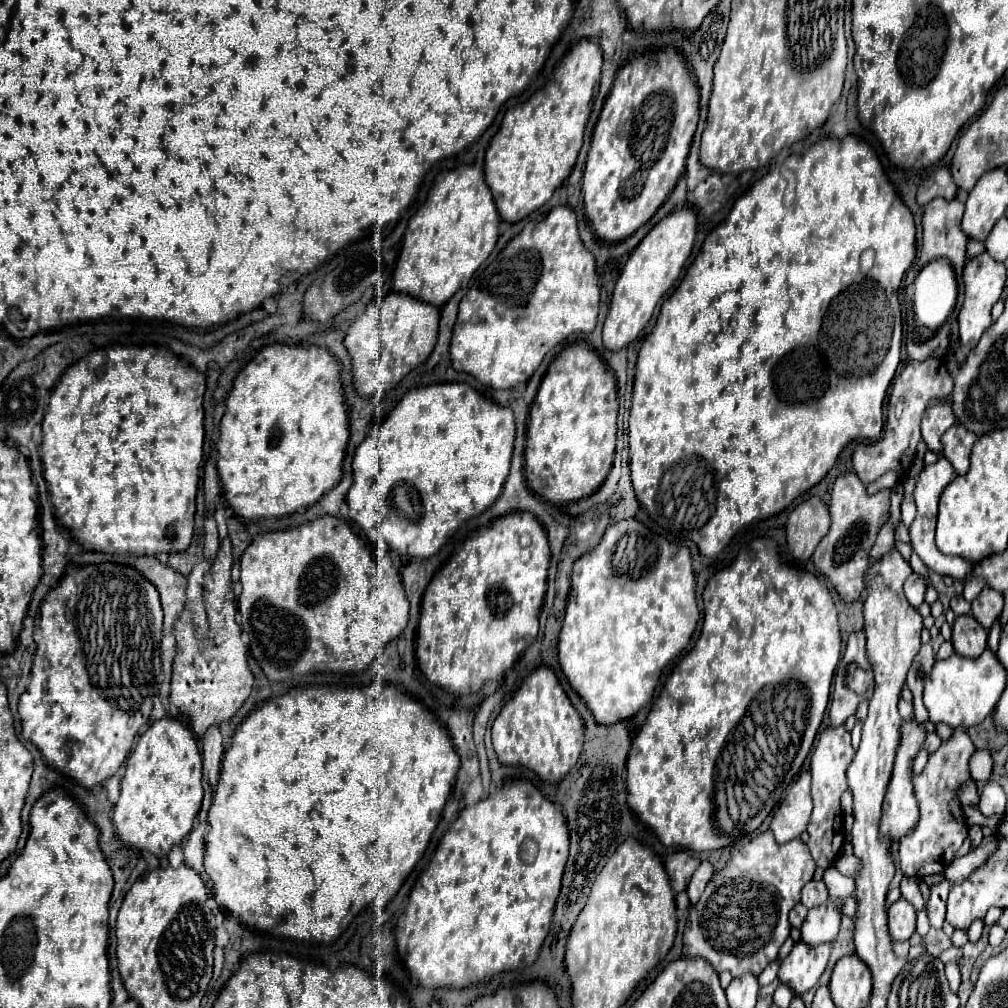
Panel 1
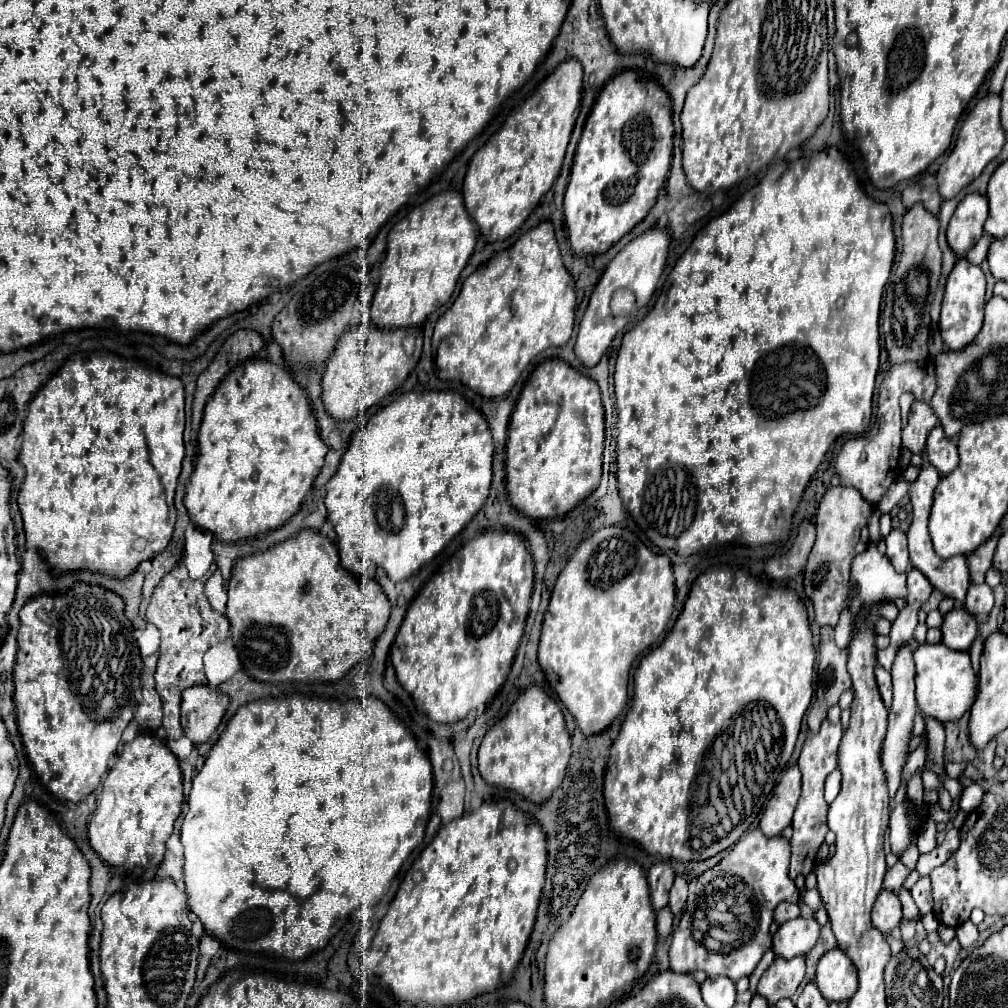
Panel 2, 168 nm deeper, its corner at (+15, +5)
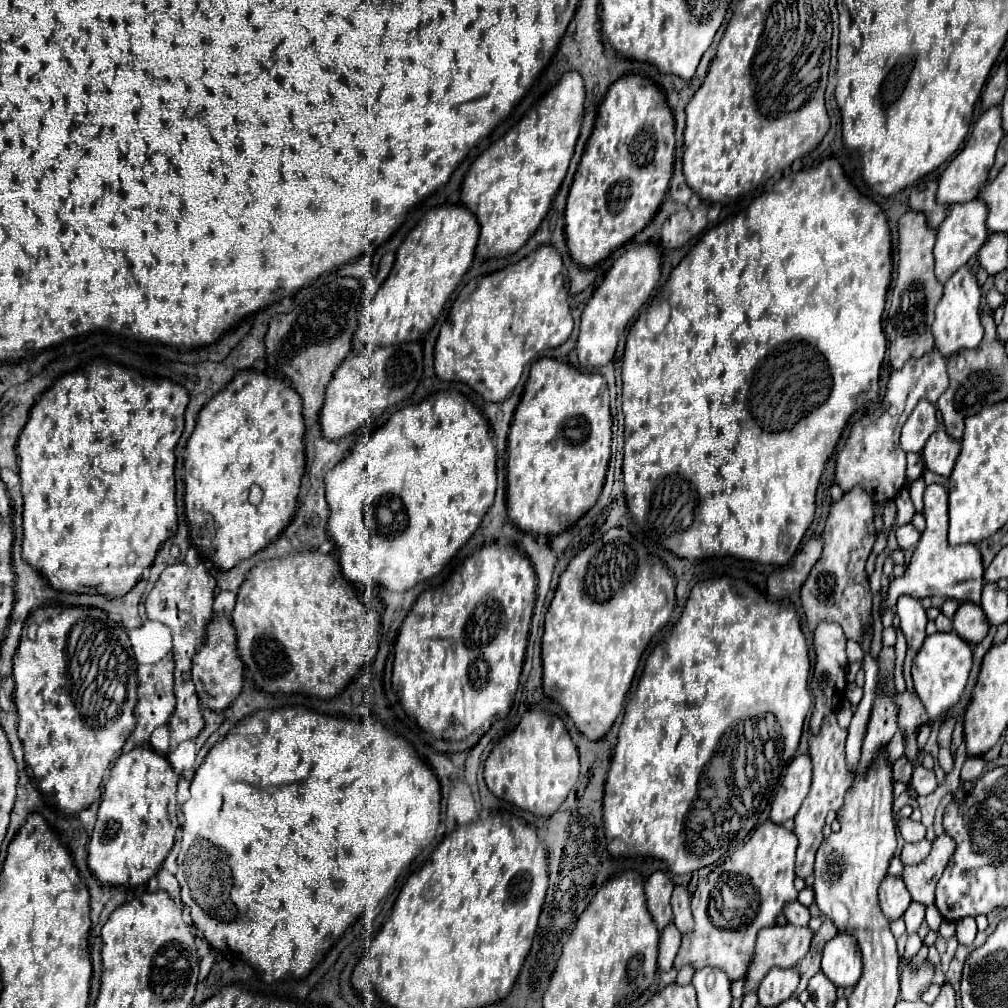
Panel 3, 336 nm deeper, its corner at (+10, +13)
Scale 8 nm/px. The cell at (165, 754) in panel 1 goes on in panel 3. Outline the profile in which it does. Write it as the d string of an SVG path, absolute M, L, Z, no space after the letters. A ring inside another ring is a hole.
M151 746L133 748L127 754L121 754L111 768L111 776L103 786L103 796L97 812L97 822L89 840L89 858L87 864L95 878L109 886L139 886L145 884L151 876L157 874L163 860L175 844L175 832L179 828L177 820L177 782L179 774L169 764L165 754L155 752Z

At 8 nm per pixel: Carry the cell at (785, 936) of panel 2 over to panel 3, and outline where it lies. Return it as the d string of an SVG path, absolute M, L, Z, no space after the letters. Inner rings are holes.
M773 926L765 928L757 936L755 956L747 970L747 986L745 992L755 990L763 976L773 968L791 968L809 952L809 944L813 940L813 930L809 926Z

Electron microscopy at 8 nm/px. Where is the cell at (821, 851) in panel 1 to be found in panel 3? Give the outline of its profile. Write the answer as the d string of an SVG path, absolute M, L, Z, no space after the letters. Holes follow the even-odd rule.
M829 714L823 720L821 732L817 736L809 738L809 756L813 762L813 782L811 782L811 790L807 794L807 798L803 800L797 816L795 816L795 836L799 838L799 846L797 846L797 866L795 872L801 878L807 878L813 874L813 862L815 862L815 854L817 848L823 842L823 826L825 826L825 816L831 810L839 810L843 804L843 796L849 790L851 782L853 782L853 774L845 768L845 738L847 738L847 730L841 728L835 720L835 714Z

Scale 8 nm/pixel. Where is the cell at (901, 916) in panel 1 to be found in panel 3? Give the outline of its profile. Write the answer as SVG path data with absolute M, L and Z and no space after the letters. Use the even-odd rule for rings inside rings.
M885 876L879 886L879 906L887 920L899 920L911 904L905 882L895 876Z

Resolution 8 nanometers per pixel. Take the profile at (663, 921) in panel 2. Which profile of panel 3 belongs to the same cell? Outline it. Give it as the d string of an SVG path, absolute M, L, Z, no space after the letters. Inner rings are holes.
M667 924L663 928L661 940L659 940L659 968L661 970L669 970L673 966L679 944L681 944L681 932L677 930L677 926Z

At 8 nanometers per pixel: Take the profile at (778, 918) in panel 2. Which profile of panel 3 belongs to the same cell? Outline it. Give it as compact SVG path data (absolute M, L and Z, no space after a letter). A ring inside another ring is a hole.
M787 902L783 908L785 918L795 926L805 926L809 922L809 910L801 902Z

